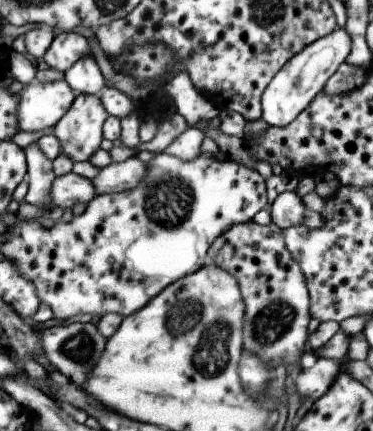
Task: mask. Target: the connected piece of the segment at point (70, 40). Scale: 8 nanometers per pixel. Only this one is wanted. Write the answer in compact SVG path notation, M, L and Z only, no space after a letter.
M63 32L55 35L41 59L48 67L65 72L74 61L88 55L88 51L88 39L76 33Z

